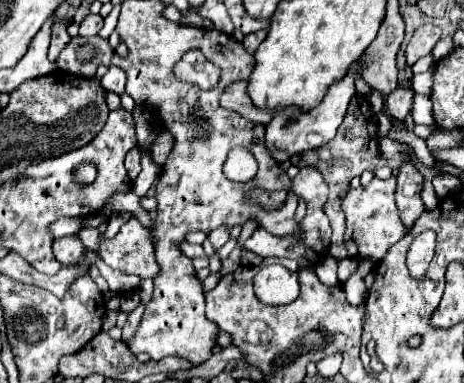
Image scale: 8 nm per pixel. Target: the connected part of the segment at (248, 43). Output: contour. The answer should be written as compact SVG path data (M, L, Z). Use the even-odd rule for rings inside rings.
M260 30L260 32L252 32L252 34L246 34L244 36L244 48L246 48L246 52L250 52L250 54L254 54L256 52L256 48L264 42L264 38L268 36L268 30Z

